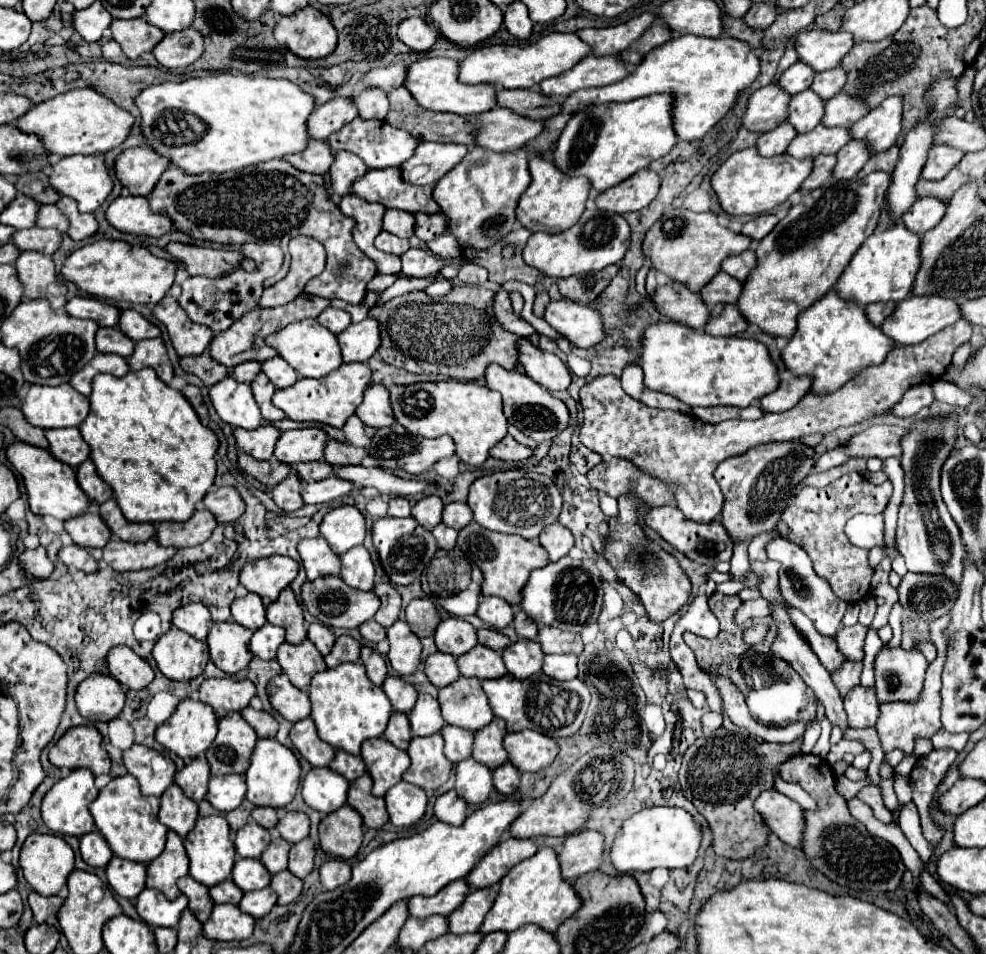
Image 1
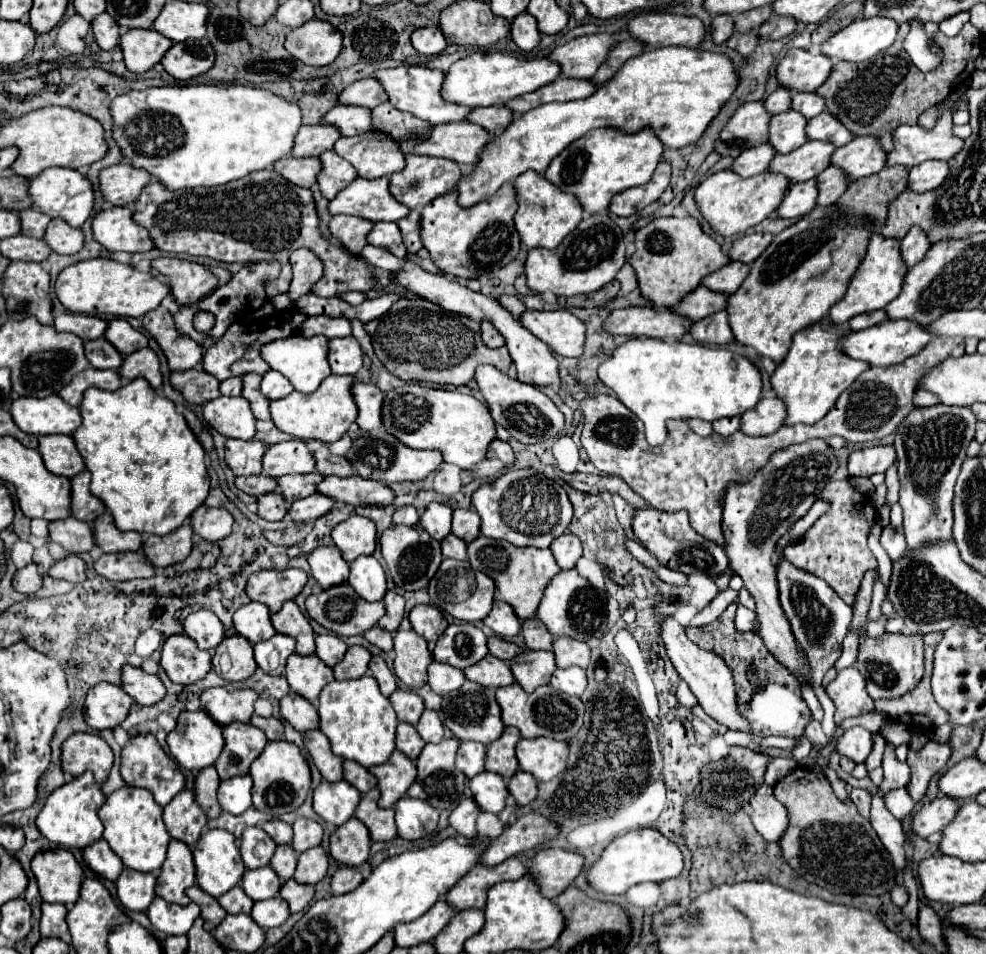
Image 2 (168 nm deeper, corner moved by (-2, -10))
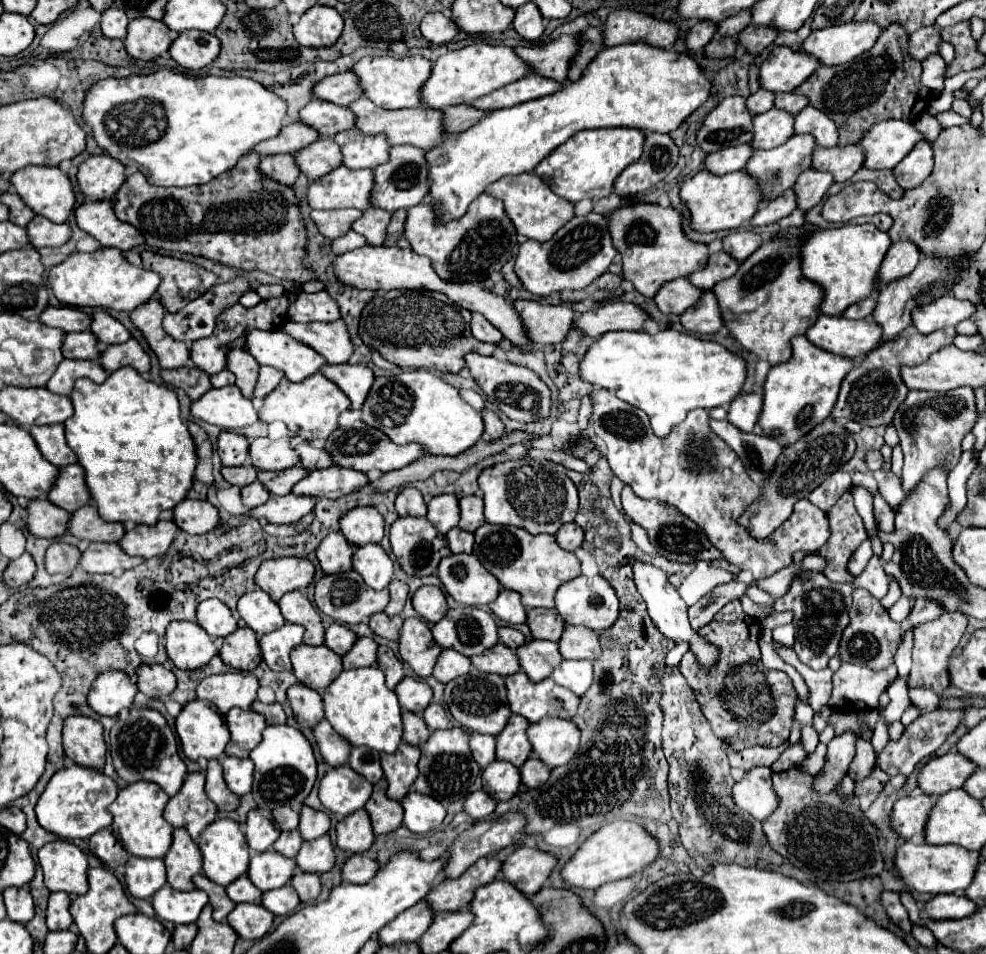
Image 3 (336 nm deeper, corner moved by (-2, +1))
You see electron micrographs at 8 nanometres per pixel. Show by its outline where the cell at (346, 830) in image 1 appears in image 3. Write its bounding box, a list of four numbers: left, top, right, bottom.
[337,809,375,853]

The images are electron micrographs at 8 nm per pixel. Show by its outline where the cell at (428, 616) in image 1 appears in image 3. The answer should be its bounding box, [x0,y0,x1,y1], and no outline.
[411,585,449,625]

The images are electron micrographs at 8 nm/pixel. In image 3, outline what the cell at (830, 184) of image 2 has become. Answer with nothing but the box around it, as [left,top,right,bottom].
[795,167,833,211]

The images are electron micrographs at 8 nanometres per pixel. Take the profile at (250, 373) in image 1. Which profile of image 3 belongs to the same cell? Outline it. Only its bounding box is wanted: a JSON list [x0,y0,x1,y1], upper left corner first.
[211,369,235,387]

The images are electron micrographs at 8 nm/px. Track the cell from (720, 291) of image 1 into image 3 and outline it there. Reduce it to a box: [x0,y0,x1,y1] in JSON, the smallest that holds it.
[655,277,705,315]

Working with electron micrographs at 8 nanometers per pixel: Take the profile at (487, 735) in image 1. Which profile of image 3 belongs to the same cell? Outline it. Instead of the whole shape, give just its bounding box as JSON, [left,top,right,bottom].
[495,715,531,767]

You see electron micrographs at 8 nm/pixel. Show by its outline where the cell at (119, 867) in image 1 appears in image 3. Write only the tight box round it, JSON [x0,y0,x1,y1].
[125,857,167,899]

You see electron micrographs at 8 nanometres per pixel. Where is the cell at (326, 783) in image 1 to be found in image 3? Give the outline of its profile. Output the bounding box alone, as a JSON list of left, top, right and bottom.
[319,765,371,815]

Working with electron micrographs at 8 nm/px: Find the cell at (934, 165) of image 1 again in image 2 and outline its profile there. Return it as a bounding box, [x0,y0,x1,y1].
[907,160,949,192]

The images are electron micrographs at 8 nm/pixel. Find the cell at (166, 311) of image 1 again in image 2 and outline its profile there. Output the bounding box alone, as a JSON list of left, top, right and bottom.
[141,306,203,372]

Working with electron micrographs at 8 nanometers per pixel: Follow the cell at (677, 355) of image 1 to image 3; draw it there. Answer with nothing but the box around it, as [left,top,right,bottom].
[581,329,747,437]

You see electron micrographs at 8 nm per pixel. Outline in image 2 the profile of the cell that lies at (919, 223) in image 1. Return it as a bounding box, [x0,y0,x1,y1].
[901,228,929,268]

